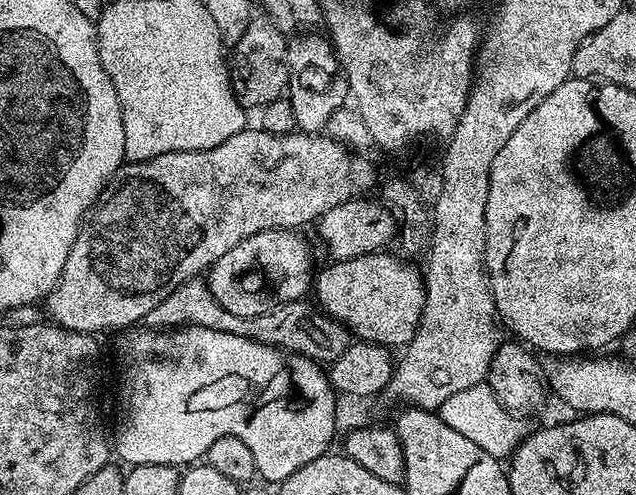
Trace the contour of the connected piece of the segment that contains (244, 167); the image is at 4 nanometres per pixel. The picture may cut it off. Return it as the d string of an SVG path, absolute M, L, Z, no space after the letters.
M249 126L244 132L227 138L227 142L223 142L211 150L159 154L150 160L122 164L118 172L109 180L109 185L97 195L97 201L89 207L89 211L81 219L77 237L71 246L71 254L67 254L67 262L63 266L63 274L47 297L48 319L61 328L90 334L102 334L101 332L107 331L108 328L130 327L129 329L132 329L134 326L140 325L145 316L151 314L151 310L155 310L155 306L159 306L159 302L163 302L163 298L170 296L180 284L200 277L202 273L213 267L215 261L223 258L223 254L227 254L227 250L231 250L231 246L239 246L239 242L251 238L251 234L259 234L263 230L271 230L272 228L304 229L304 224L310 223L309 225L312 225L334 206L339 206L343 202L368 193L365 191L377 180L377 172L373 169L372 162L365 157L365 154L358 154L346 147L344 143L341 142L341 145L339 141L332 140L331 137L325 135L294 130L288 132L286 136L276 136L270 132L261 131L260 127Z

